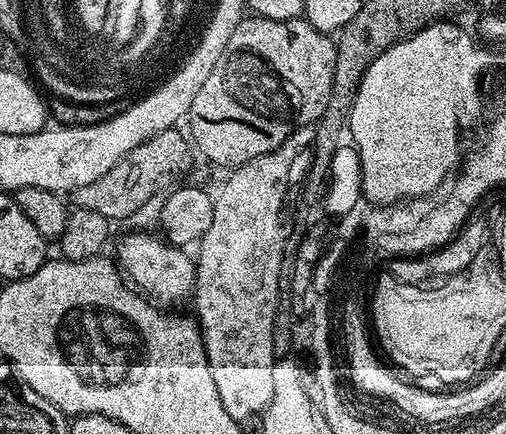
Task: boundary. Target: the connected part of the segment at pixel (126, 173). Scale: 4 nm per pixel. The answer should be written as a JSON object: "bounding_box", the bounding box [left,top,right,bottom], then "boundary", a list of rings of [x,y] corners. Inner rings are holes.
{"bounding_box":[71,127,193,223],"boundary":[[[176,127],[167,129],[146,139],[146,143],[134,147],[134,151],[130,151],[122,160],[114,163],[114,167],[110,167],[110,171],[106,171],[102,179],[94,179],[94,183],[71,194],[71,204],[77,209],[98,211],[98,215],[107,217],[112,223],[127,222],[140,210],[142,203],[161,192],[160,185],[187,171],[188,164],[192,161],[193,150],[190,148],[189,138],[183,132],[180,134],[180,131]]]}

